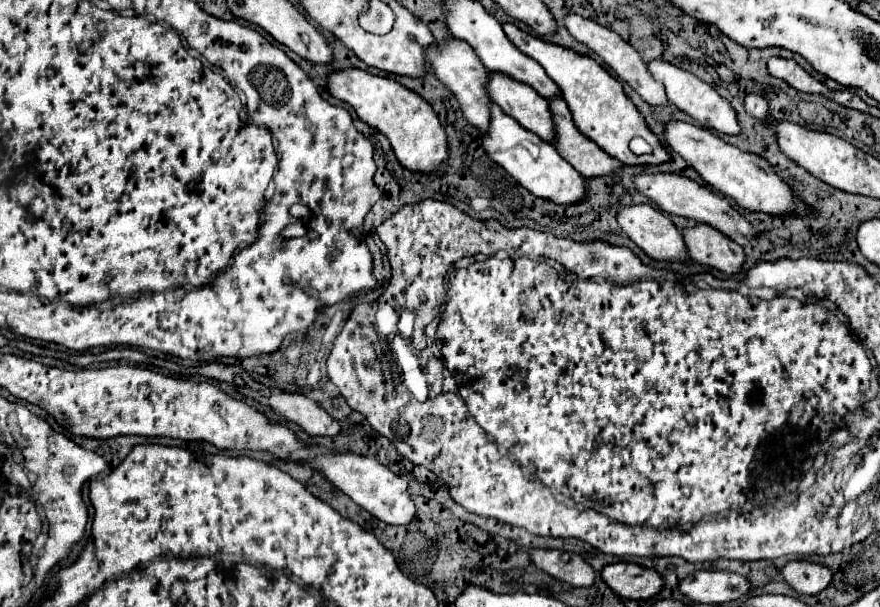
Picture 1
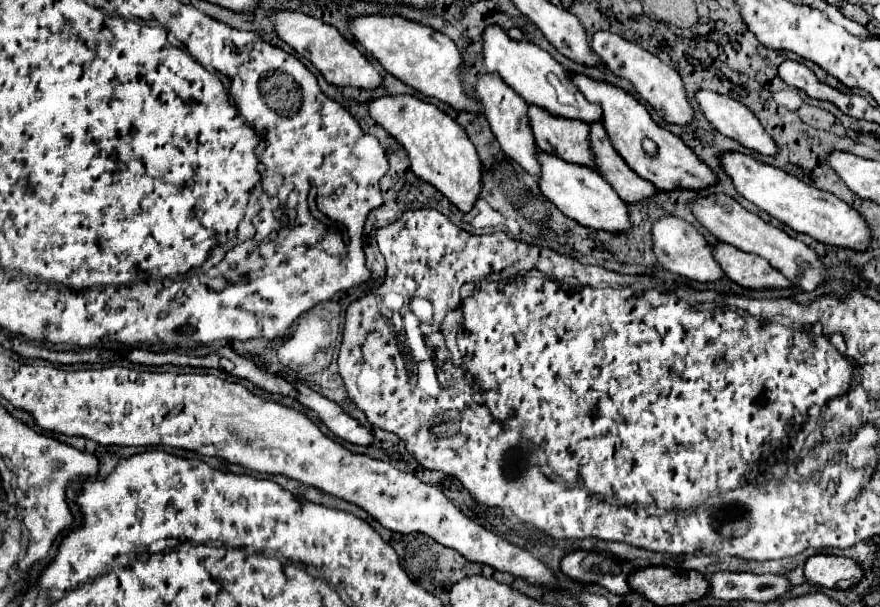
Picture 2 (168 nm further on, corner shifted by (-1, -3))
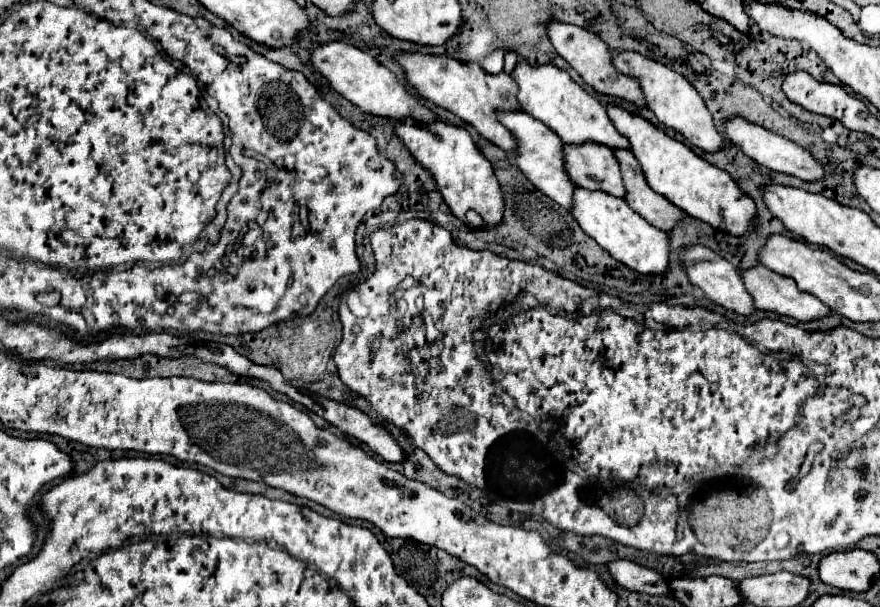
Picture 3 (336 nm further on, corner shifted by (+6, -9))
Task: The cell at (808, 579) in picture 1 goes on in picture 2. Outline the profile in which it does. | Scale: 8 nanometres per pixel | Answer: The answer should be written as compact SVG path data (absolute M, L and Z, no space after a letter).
M814 554L804 566L806 580L824 588L848 590L864 578L860 562L834 554Z

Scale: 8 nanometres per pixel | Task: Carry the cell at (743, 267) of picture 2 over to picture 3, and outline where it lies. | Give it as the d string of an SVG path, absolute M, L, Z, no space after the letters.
M757 264L753 268L747 268L747 270L739 270L739 276L741 276L747 292L751 294L751 298L755 302L755 308L759 308L759 310L771 310L771 312L785 314L785 316L791 316L791 318L801 320L801 322L817 320L817 318L829 314L829 308L823 302L819 302L815 296L811 296L807 292L797 290L795 280L785 278L781 274L775 274L773 270L763 268L761 264Z

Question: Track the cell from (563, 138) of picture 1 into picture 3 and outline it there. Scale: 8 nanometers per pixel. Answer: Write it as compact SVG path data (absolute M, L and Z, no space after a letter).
M613 148L613 154L621 168L625 186L623 200L627 202L627 206L659 230L673 228L685 216L685 212L671 204L665 196L649 188L649 184L643 180L643 172L639 172L639 162L635 160L635 156L631 156L629 150Z

